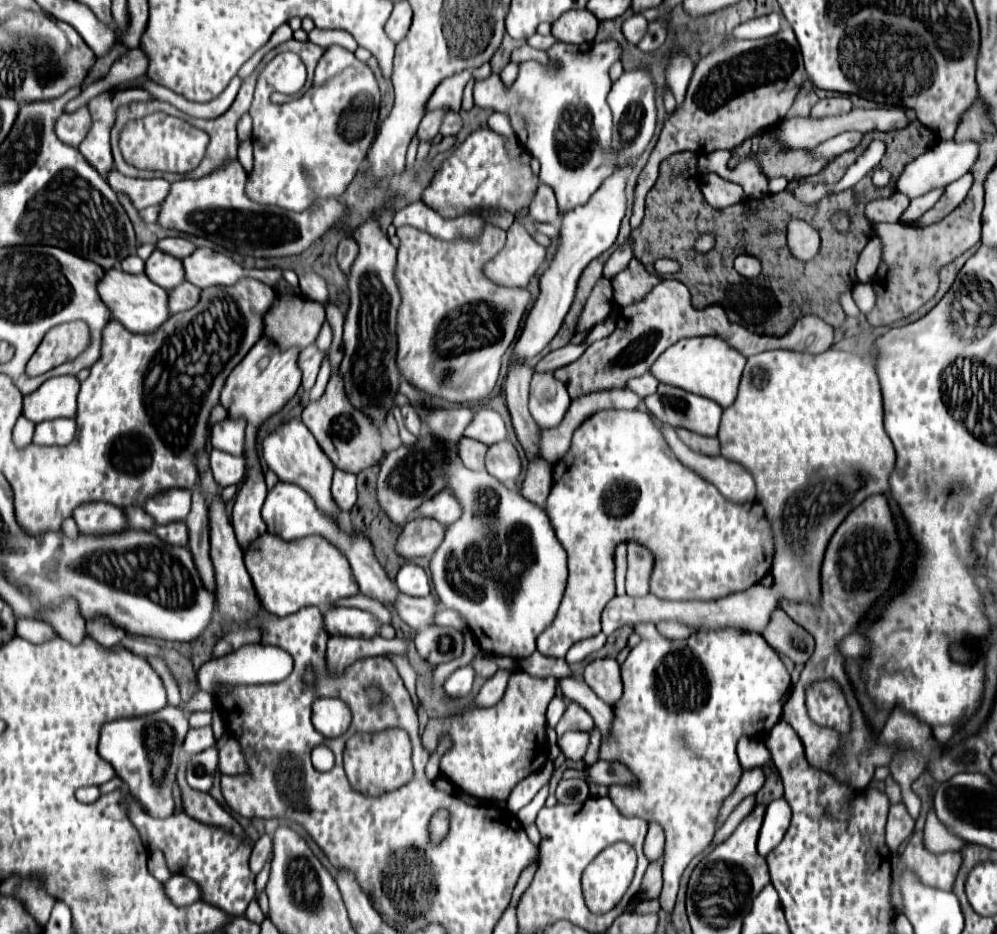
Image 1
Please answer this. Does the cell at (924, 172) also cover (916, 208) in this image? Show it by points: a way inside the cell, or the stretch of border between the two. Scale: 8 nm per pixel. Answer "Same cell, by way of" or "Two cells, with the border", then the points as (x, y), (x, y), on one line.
Two cells, with the border (910, 200), (916, 199), (917, 197), (922, 197), (923, 195), (929, 193), (929, 191), (933, 191), (933, 189), (944, 188)

